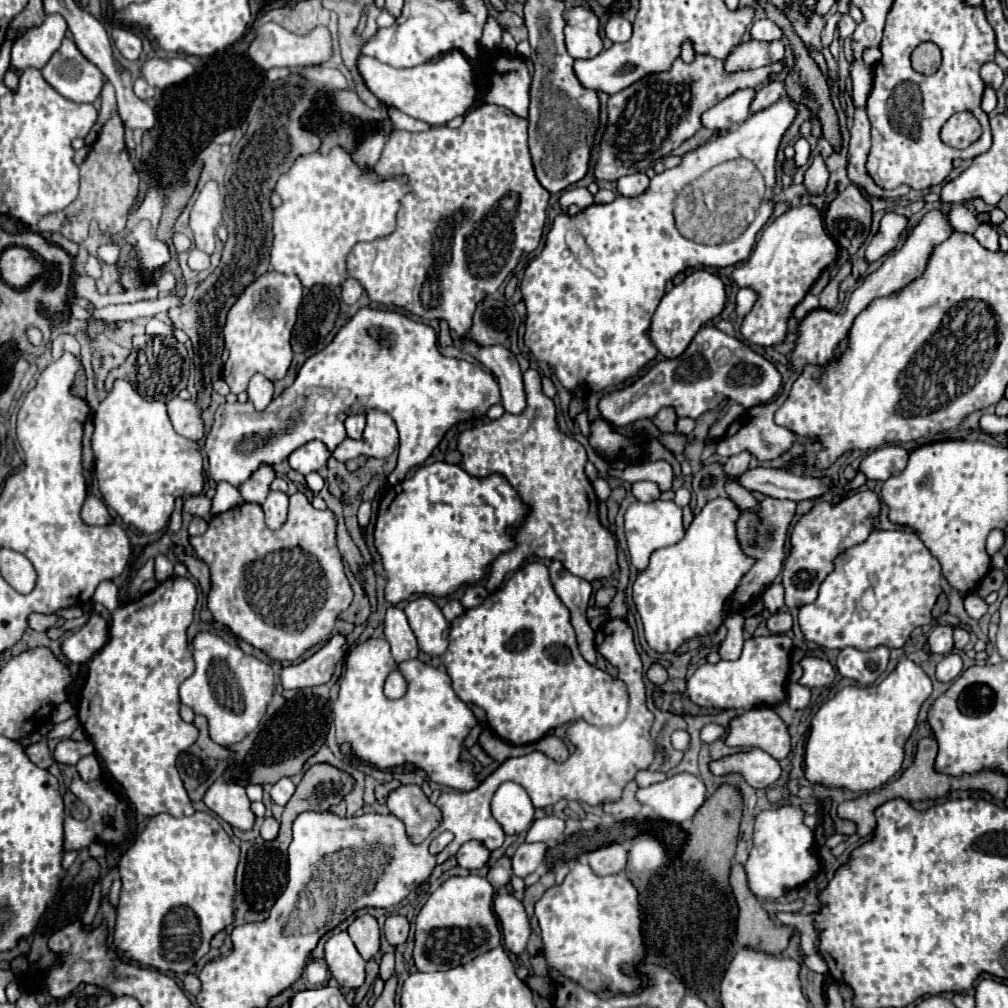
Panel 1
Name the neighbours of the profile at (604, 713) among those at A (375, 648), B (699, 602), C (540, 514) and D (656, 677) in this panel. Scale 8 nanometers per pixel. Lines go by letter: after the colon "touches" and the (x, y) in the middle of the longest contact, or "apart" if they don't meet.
A: touches (452, 686)
B: apart
C: touches (497, 589)
D: apart

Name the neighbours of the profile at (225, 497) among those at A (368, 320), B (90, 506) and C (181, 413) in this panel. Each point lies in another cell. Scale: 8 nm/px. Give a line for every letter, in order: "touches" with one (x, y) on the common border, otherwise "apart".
A: touches (228, 483)
B: apart
C: apart

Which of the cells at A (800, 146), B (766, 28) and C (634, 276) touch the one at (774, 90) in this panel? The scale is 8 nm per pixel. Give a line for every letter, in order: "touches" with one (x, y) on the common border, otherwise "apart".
A: apart
B: apart
C: touches (764, 108)

